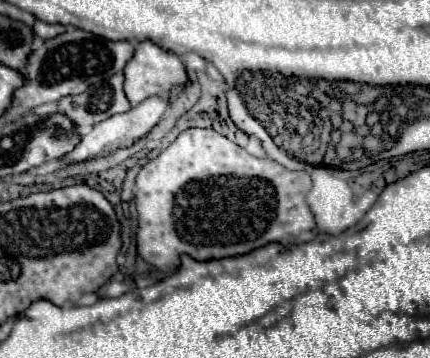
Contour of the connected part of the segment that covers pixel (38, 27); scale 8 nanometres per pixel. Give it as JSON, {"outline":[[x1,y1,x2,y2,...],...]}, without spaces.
{"outline":[[35,20,31,24,31,30,35,36,43,38,43,40,49,40,49,38,55,38,59,34,65,32,65,26,63,24,47,24,47,22,41,22,41,20]]}

